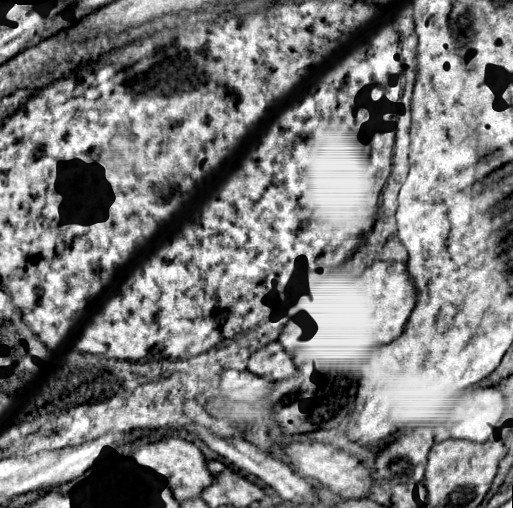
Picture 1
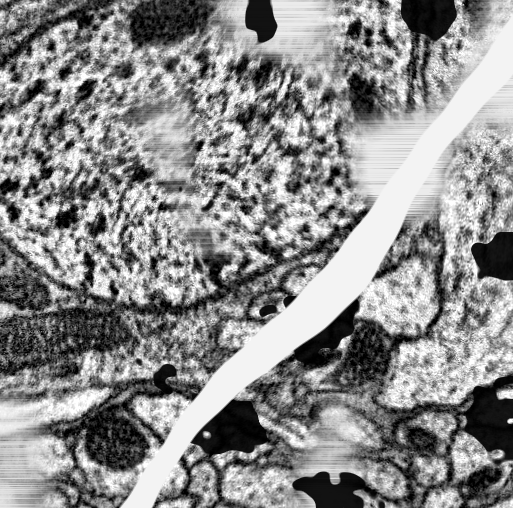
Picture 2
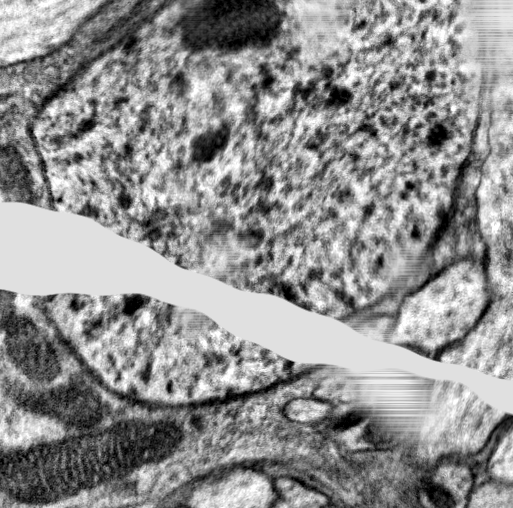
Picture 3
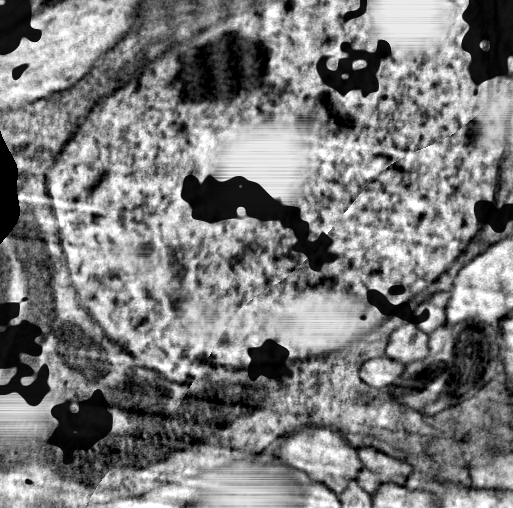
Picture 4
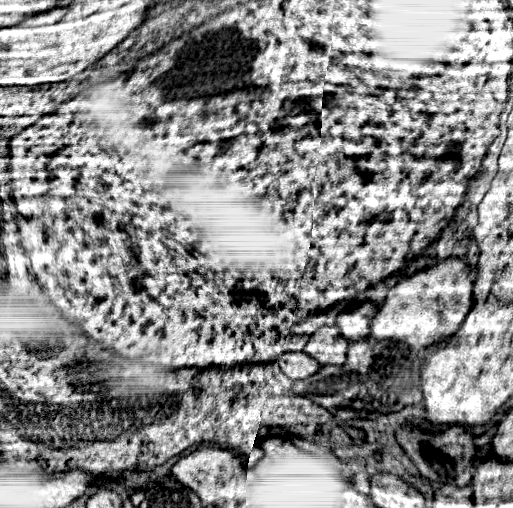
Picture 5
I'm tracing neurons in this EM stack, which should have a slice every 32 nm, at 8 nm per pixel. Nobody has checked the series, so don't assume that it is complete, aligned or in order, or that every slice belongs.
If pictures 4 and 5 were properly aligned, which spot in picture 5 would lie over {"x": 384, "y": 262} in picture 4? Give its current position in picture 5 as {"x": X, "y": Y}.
{"x": 320, "y": 260}

